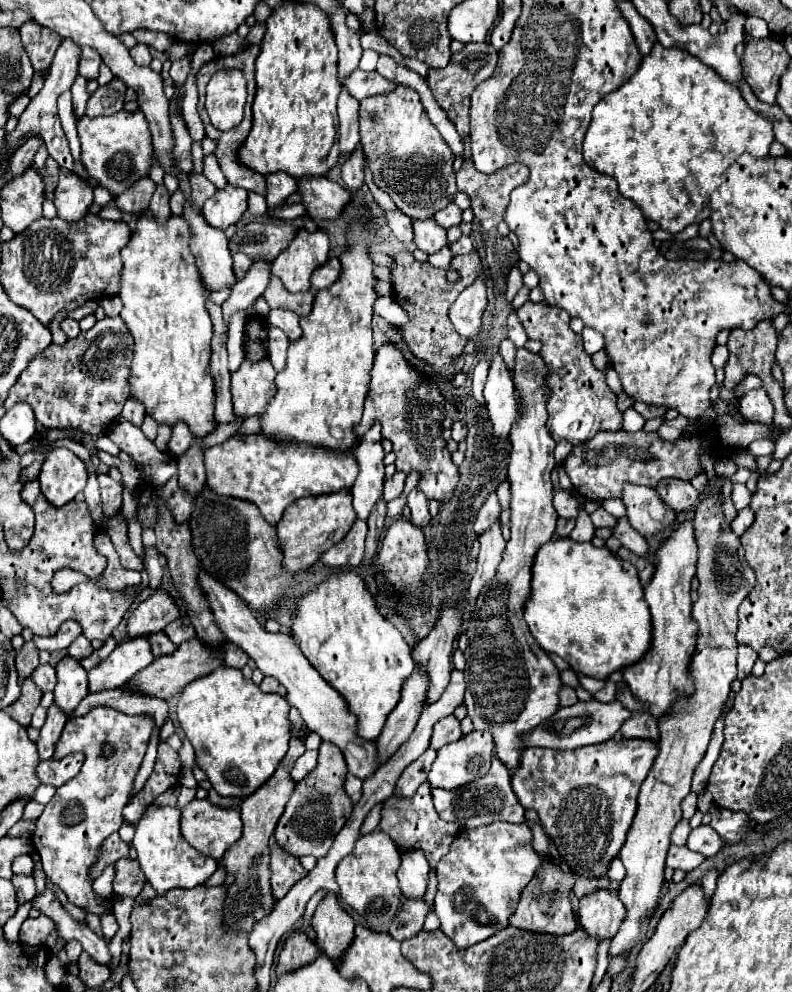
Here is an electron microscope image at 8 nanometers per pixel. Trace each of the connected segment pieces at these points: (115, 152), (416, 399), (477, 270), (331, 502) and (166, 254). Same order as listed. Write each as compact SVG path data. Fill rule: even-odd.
M121 110L113 116L99 116L89 118L85 116L77 124L79 140L81 140L81 158L83 164L95 180L101 182L101 186L109 188L113 194L121 194L131 184L135 184L141 176L147 176L151 170L151 132L145 120L145 114L141 110L127 112Z
M387 344L379 348L371 370L371 392L365 402L363 420L357 426L357 436L363 436L373 426L373 420L379 420L383 426L383 438L393 442L393 450L397 454L397 470L407 474L411 470L421 470L417 488L427 498L435 498L439 502L449 500L453 488L459 482L457 466L451 462L451 452L447 450L441 436L441 420L445 412L443 406L445 398L437 386L427 382L427 378L421 378L395 346Z
M403 248L399 252L391 254L393 260L393 268L391 268L391 282L393 282L393 298L397 300L397 304L407 312L409 322L401 328L397 328L401 332L401 338L405 340L405 344L409 346L409 350L423 362L431 364L435 368L435 372L445 378L451 380L455 376L455 358L459 358L463 354L465 348L465 340L463 336L459 336L447 316L447 310L451 308L451 304L455 302L455 298L469 286L473 284L473 280L477 276L481 276L487 282L487 268L481 262L477 250L465 254L465 256L455 256L453 258L453 268L461 274L461 282L457 284L449 284L445 278L445 270L431 266L429 262L419 262L413 258L413 252L409 248Z
M343 488L333 494L301 498L293 502L285 510L283 518L277 522L277 534L279 534L281 550L285 554L285 568L289 572L299 572L313 566L325 550L329 550L333 544L345 538L345 534L349 532L355 520L357 520L357 514L353 512L353 506L351 506L349 488Z
M143 212L137 218L137 228L131 234L129 244L121 250L121 258L123 258L123 272L121 272L121 292L119 298L123 300L123 310L121 310L121 318L125 320L133 340L135 340L135 348L133 348L133 362L131 362L131 376L129 376L129 398L141 402L145 406L145 412L157 422L157 424L167 424L169 428L173 428L177 422L185 422L191 430L193 438L205 438L207 434L215 432L217 424L213 418L213 408L215 408L215 380L209 372L209 360L211 360L211 336L213 336L213 324L209 318L209 312L205 308L205 288L201 284L201 276L197 272L195 266L195 258L189 250L189 240L191 240L191 232L189 232L189 224L183 216L171 216L167 224L157 224L157 220L151 216L151 212Z

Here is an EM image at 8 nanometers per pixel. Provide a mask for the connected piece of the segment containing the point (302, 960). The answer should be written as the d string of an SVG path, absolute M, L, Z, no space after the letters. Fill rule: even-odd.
M303 932L291 934L287 938L279 962L277 962L277 976L283 976L285 972L295 972L297 968L303 968L305 964L311 964L319 956L319 950L313 940L309 940Z

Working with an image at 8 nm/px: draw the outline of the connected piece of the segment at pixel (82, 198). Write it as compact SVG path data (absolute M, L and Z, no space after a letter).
M59 168L59 184L55 188L55 206L57 216L67 222L77 222L87 216L89 206L93 204L93 188L73 172Z

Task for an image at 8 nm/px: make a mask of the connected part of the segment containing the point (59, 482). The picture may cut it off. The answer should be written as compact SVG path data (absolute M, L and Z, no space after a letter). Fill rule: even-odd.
M55 448L49 452L41 474L41 492L49 504L61 508L85 488L87 470L85 464L67 448Z

